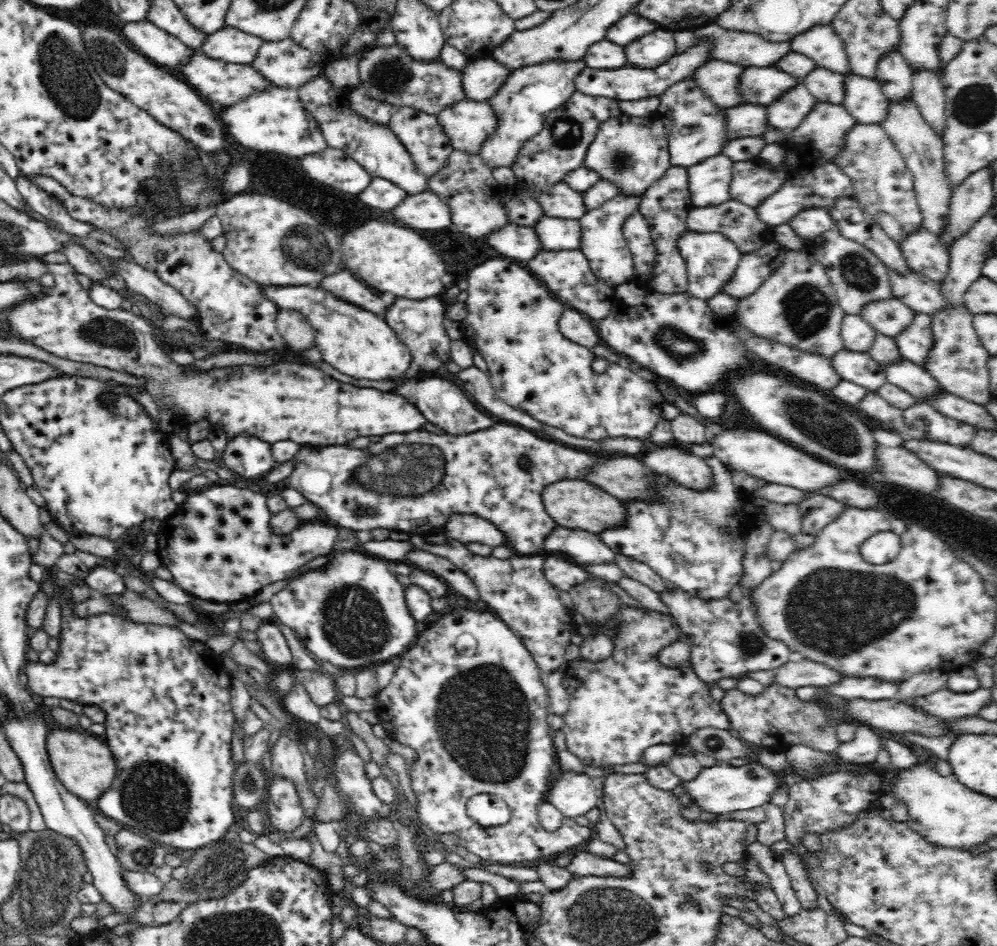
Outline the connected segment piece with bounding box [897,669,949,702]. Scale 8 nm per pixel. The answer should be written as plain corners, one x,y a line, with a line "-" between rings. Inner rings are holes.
932,670
921,674
914,674
906,681
903,681
898,688
898,699
909,702
918,698
937,692
938,689
944,689
947,686
948,674

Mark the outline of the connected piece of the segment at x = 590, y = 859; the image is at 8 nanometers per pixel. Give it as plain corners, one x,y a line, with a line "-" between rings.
575,851
570,864
566,869
572,873
572,876
603,876
628,878
632,876
632,868
628,863
620,863
609,859
608,857
600,857
590,853
589,851

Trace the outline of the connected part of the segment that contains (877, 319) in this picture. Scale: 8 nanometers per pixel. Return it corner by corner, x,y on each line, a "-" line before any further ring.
894,298
870,302
860,315
877,333
894,337
906,331
914,320
914,310

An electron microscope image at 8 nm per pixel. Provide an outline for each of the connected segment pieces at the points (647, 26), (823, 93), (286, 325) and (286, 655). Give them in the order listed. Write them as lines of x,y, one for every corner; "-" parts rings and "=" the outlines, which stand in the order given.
633,11
608,28
605,38
616,44
626,46
626,44
630,44
630,42
638,40
644,34
654,32
658,28
660,26
656,21
650,22
650,19
637,15
=
816,66
801,82
817,102
840,105
844,102
844,75
=
278,308
276,329
289,348
301,352
315,346
312,326
295,309
=
265,621
255,633
264,650
263,658
268,658
280,665
292,666
293,657
290,648
277,625

